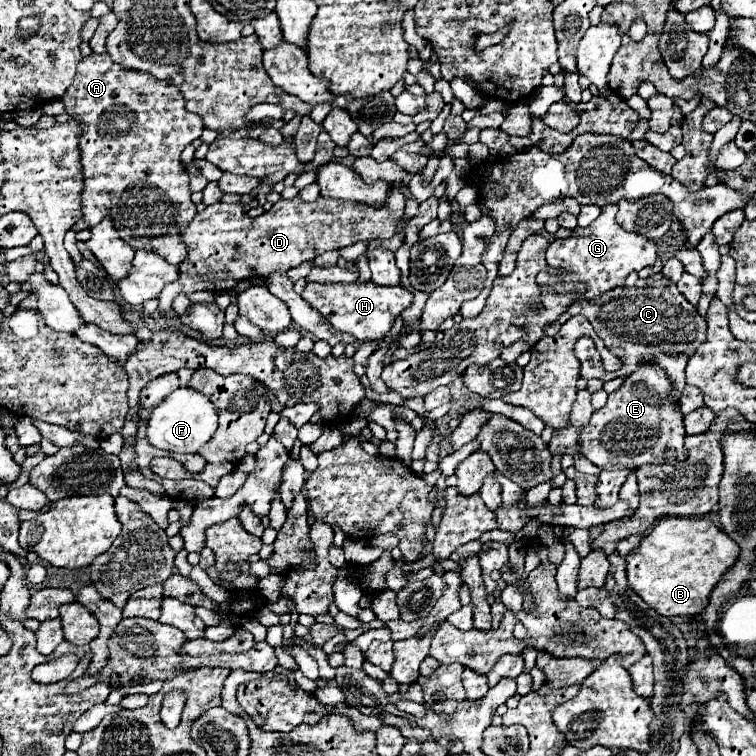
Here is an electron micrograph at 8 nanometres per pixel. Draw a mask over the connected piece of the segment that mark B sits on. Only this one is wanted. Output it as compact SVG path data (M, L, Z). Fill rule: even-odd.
M664 518L640 540L638 548L626 556L628 586L660 616L698 616L708 606L710 592L722 578L722 572L734 564L734 556L738 556L738 544L718 530L714 522L706 518Z

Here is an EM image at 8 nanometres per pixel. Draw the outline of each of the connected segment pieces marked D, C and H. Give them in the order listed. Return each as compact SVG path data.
M390 188L386 202L382 206L366 206L360 202L341 201L320 196L315 202L304 202L300 198L294 200L280 200L272 206L272 210L264 212L258 218L250 218L240 204L214 204L206 206L206 210L198 212L194 220L182 230L182 242L188 248L186 260L178 266L180 278L172 284L166 284L160 292L160 312L168 312L172 306L172 300L176 294L190 294L196 290L208 290L208 292L228 292L232 290L240 280L248 278L266 278L272 272L286 272L306 260L314 260L316 256L328 252L328 250L340 250L344 246L356 244L360 240L384 240L392 238L396 234L398 222L404 216L406 198L398 188Z
M650 276L646 280L638 280L632 288L618 286L602 296L596 296L592 300L578 300L572 304L572 308L560 316L560 318L546 328L546 336L553 337L559 331L561 325L575 314L586 316L590 324L594 326L596 334L604 340L606 348L614 352L622 360L622 368L618 372L606 372L600 362L600 354L594 346L594 342L586 336L582 336L574 344L576 358L580 360L580 376L584 380L598 378L602 382L608 382L614 378L626 378L642 364L642 362L654 362L662 366L670 380L672 380L672 398L680 398L684 382L684 368L690 358L686 352L678 354L664 354L664 352L652 352L652 346L644 346L642 342L660 342L664 344L700 344L706 338L706 322L696 312L696 308L678 292L676 284L662 278L662 276Z
M310 282L302 298L318 310L336 330L356 336L356 340L382 340L392 328L394 318L412 304L412 292L402 286L378 286L374 282L352 282L352 284L318 284Z

